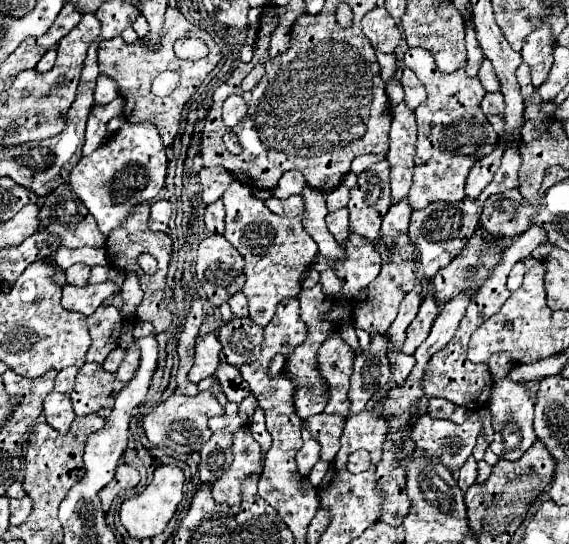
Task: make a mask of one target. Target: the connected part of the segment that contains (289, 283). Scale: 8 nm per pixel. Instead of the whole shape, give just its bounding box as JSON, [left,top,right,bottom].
[223,181,317,327]

